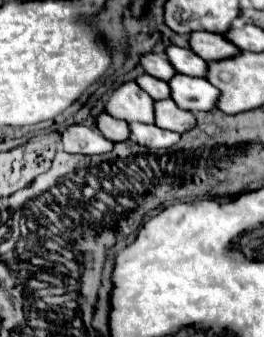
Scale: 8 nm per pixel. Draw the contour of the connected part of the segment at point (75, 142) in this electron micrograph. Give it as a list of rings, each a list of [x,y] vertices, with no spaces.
[[[70,125],[62,133],[62,149],[66,153],[100,155],[100,153],[110,153],[114,149],[114,143],[108,141],[98,129],[86,125]]]

